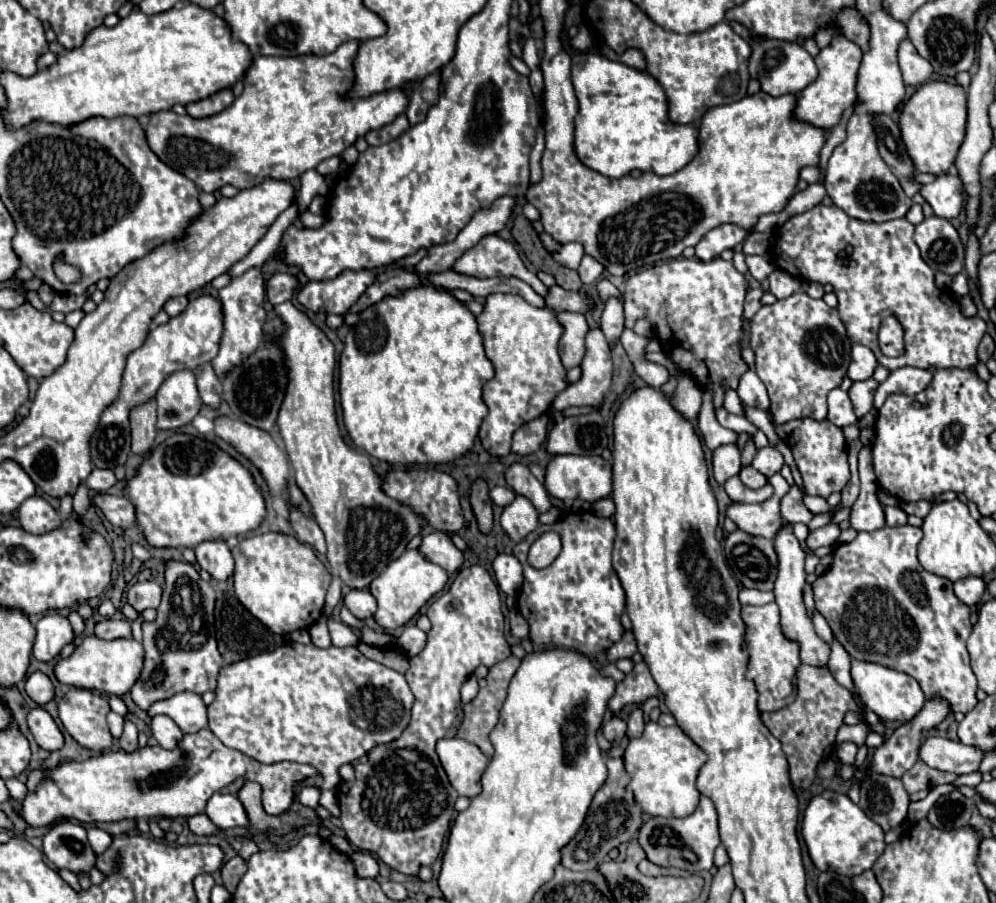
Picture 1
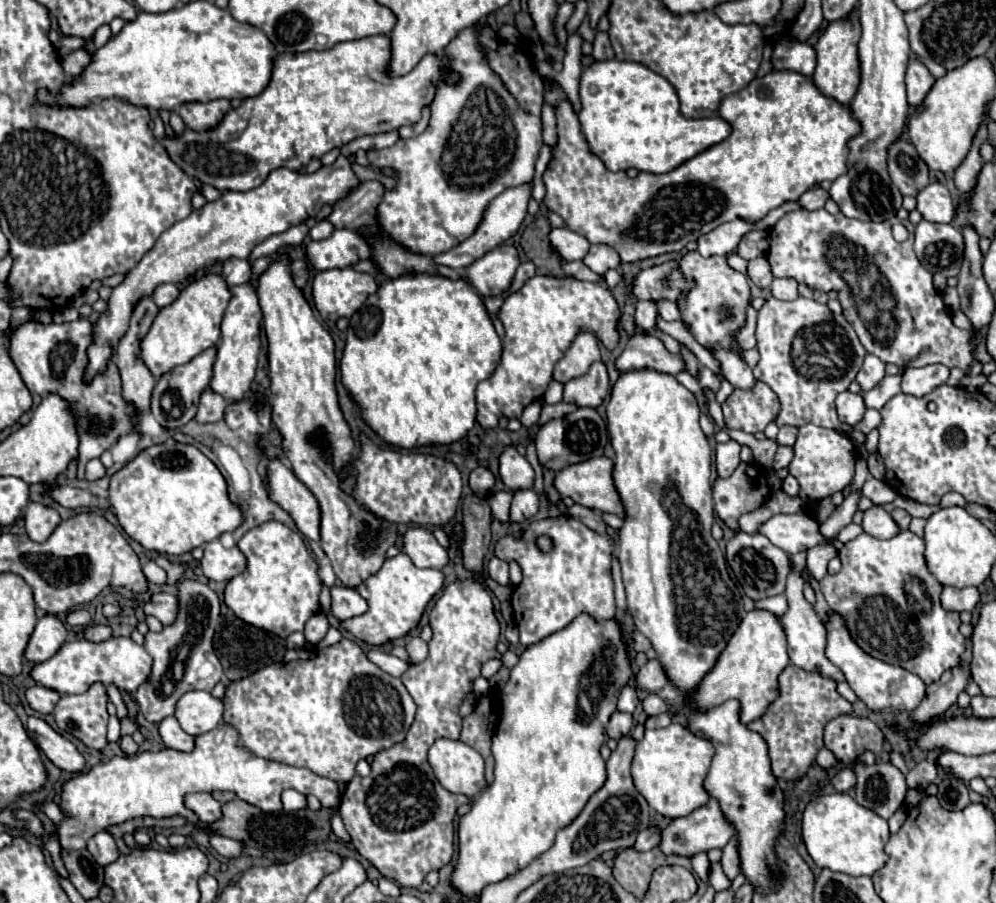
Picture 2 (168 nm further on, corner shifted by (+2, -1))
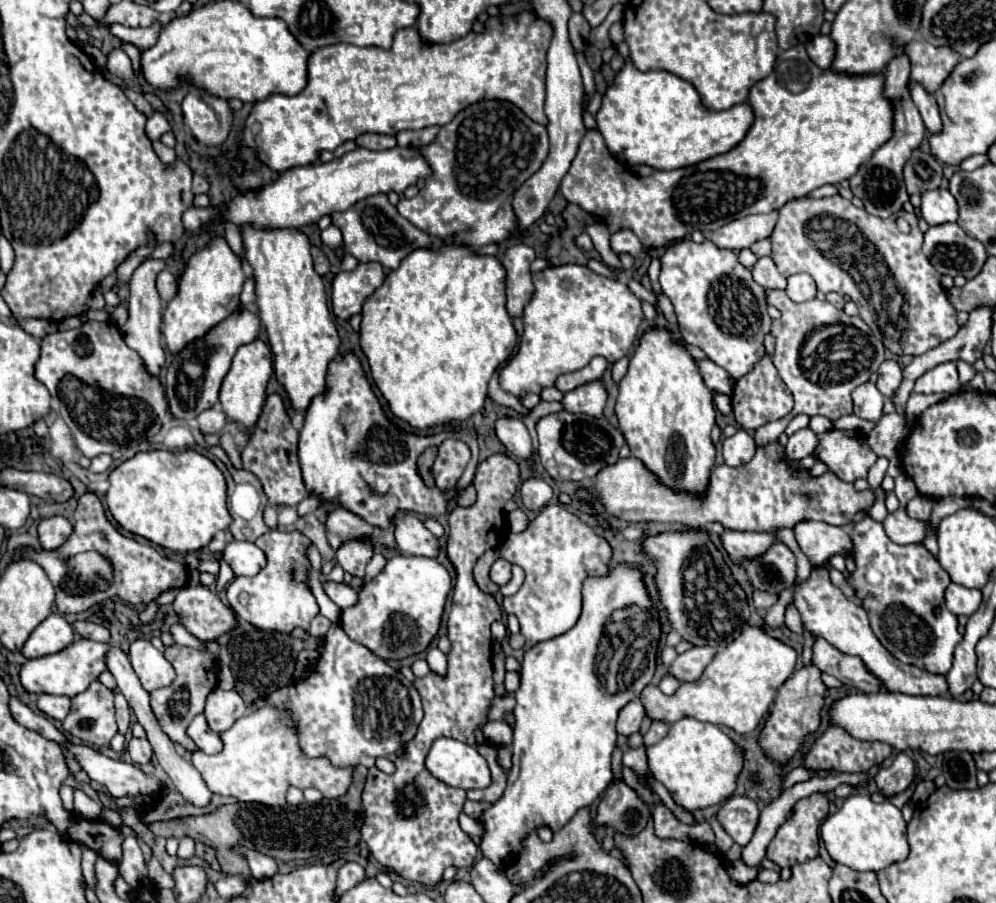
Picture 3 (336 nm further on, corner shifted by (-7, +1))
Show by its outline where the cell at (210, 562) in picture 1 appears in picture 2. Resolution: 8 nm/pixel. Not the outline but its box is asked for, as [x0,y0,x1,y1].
[200,540,246,582]

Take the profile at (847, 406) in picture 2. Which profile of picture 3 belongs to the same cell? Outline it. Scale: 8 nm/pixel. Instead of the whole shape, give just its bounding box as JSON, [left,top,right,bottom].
[853,382,885,422]

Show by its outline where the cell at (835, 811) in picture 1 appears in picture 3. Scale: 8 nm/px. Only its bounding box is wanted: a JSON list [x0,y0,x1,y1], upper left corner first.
[821,794,909,872]

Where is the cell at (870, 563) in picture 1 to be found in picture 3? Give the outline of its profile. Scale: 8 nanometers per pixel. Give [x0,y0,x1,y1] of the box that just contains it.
[849,516,963,674]

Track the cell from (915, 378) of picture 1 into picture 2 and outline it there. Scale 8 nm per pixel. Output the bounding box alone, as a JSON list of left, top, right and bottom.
[902,364,950,398]

